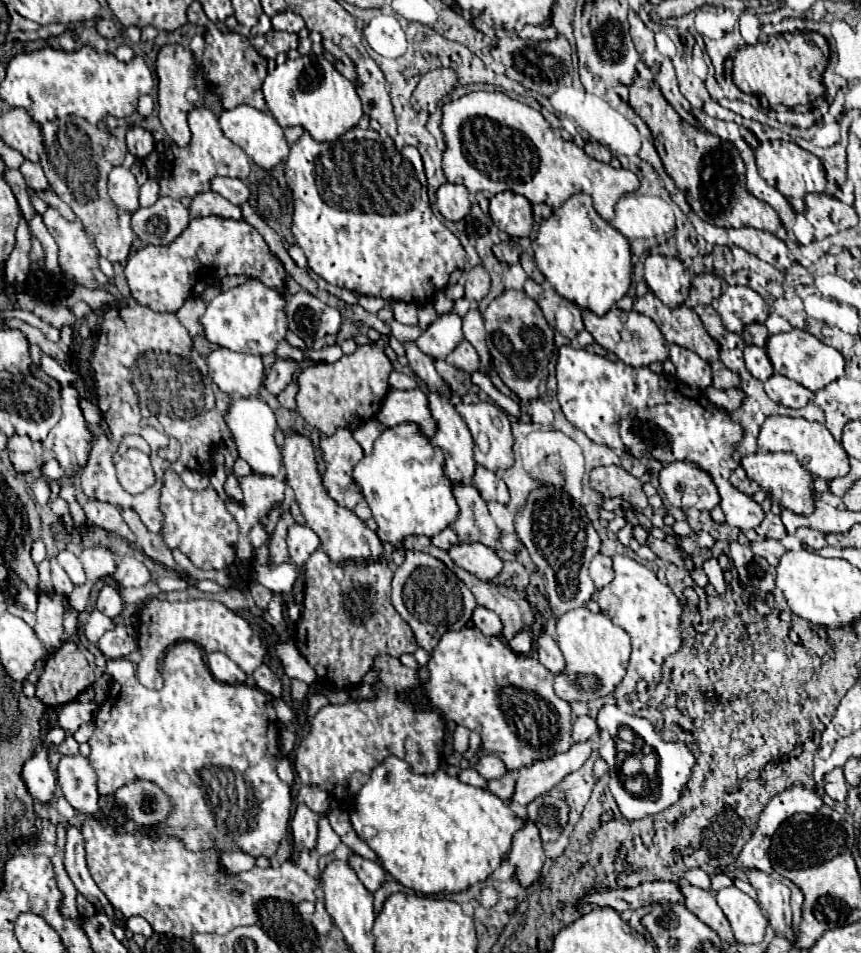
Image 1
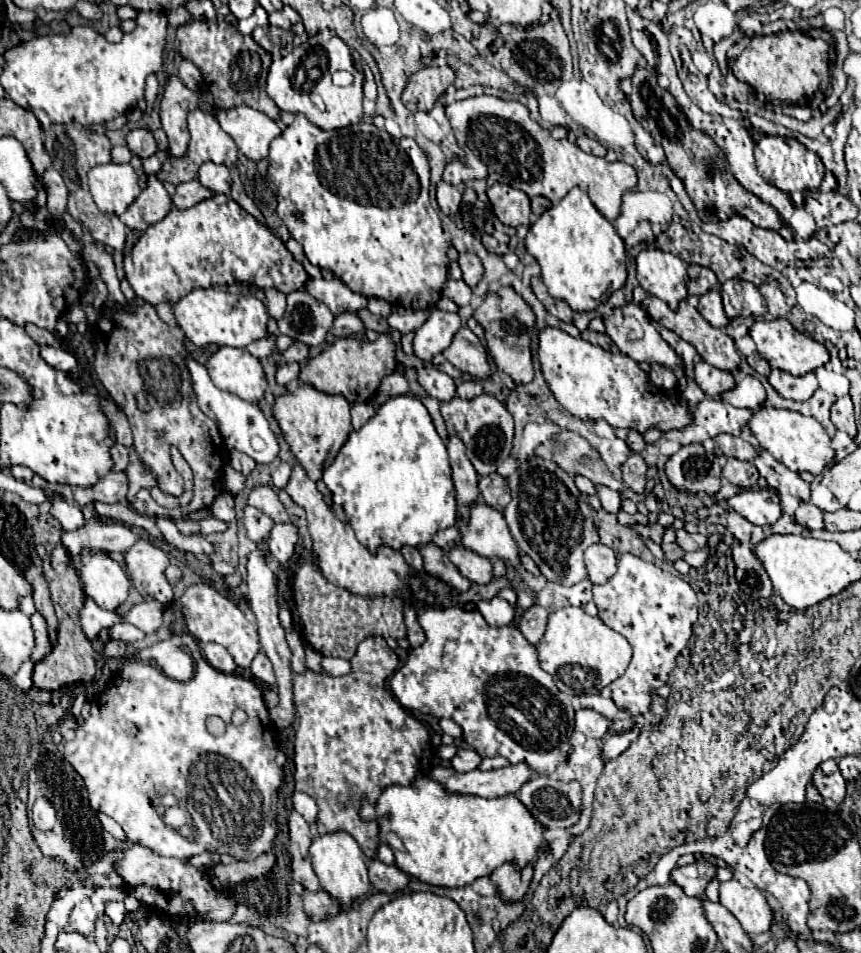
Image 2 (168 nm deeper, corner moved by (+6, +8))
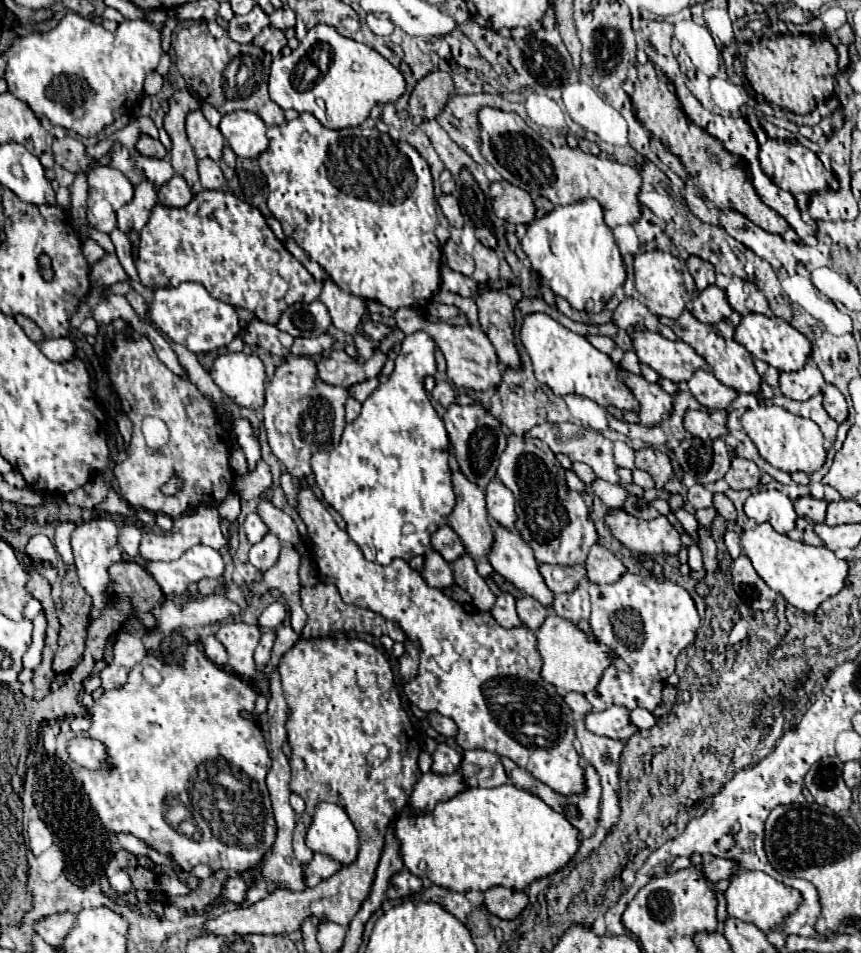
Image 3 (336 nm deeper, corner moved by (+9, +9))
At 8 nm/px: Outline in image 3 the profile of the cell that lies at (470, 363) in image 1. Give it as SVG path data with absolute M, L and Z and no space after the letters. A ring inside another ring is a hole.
M400 308L400 310L396 310L394 320L396 320L396 326L404 334L414 334L416 330L424 330L424 332L428 332L434 338L434 342L438 344L438 348L442 350L442 354L446 358L448 376L450 376L450 380L458 388L488 390L488 388L500 384L502 372L500 372L500 366L498 366L498 356L494 352L494 346L492 346L490 338L480 328L450 326L450 324L444 324L444 322L430 322L430 320L420 318L414 308Z

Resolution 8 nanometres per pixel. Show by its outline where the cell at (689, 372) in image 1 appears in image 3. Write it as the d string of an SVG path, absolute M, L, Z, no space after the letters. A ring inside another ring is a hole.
M626 298L620 302L620 306L612 312L612 322L618 326L618 328L632 328L636 326L640 320L640 324L644 324L650 332L656 332L668 340L676 340L676 334L672 332L672 328L664 326L640 300L634 300L634 298Z

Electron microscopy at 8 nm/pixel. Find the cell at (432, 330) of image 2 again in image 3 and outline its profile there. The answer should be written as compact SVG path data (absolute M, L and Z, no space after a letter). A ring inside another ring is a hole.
M414 332L410 336L404 338L402 342L402 350L400 354L396 356L396 368L392 372L392 376L388 378L388 382L380 384L380 388L362 404L362 412L360 416L352 422L352 424L346 424L344 428L344 434L342 434L342 440L340 444L330 450L328 454L314 454L312 456L312 470L314 470L314 476L316 476L316 484L320 486L322 494L324 494L324 500L344 518L346 522L346 532L348 536L360 546L360 550L364 552L366 560L370 562L376 562L376 564L390 564L394 558L402 558L402 560L410 560L414 556L420 556L420 554L426 554L430 550L430 536L448 522L448 516L450 512L454 510L454 490L452 490L452 474L450 474L450 468L448 468L448 436L446 436L446 428L444 428L444 422L442 418L436 414L436 410L432 408L428 396L426 396L426 390L422 386L422 380L424 376L434 376L436 374L436 364L434 364L434 350L436 350L436 342L432 340L432 336L428 336L426 332Z

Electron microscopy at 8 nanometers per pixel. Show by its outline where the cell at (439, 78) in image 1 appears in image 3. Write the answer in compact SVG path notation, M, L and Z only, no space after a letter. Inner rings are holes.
M434 70L426 74L422 80L418 80L418 84L414 86L408 102L408 112L412 116L420 116L426 120L436 118L436 114L440 114L452 92L454 92L452 76L448 72Z

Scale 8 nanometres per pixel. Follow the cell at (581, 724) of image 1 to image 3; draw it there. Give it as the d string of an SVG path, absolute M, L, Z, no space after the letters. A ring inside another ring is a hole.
M612 706L604 712L590 712L584 718L586 730L598 734L598 736L608 736L608 738L618 738L626 740L632 734L636 734L636 728L632 722L628 722L628 710L622 706Z

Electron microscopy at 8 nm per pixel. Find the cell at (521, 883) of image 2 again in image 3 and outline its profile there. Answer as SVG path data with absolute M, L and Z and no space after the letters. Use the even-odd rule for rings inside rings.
M494 886L484 892L484 906L492 910L492 914L496 914L498 918L506 918L506 920L514 918L524 910L526 904L528 904L528 896L524 890Z

